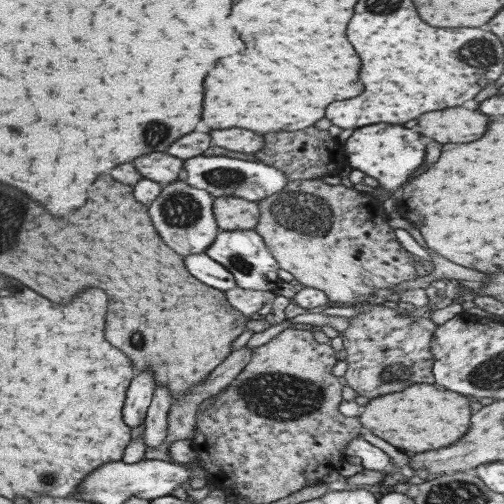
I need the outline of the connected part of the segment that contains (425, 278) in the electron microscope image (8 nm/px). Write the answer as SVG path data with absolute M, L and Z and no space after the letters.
M427 245L425 249L432 257L433 268L418 278L401 282L396 286L389 286L388 288L396 291L386 299L386 302L390 305L395 305L398 302L399 297L402 292L405 291L405 288L426 289L434 280L443 279L449 283L458 282L460 280L488 282L488 277L484 273L457 265L437 254L436 251L431 250Z

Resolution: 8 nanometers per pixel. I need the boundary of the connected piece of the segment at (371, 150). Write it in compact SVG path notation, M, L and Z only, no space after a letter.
M369 124L354 129L343 147L348 165L352 169L362 170L364 174L378 180L380 186L392 193L382 204L384 211L389 215L397 212L398 200L394 197L395 192L414 177L414 172L422 166L426 146L422 142L424 138L414 130L416 128L410 129L399 124Z

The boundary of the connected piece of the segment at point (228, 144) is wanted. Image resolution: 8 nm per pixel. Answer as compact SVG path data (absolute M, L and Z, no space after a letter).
M224 128L224 130L210 130L212 142L220 148L227 151L244 152L244 154L252 154L258 152L264 144L262 134L250 132L250 130L242 130L242 128Z

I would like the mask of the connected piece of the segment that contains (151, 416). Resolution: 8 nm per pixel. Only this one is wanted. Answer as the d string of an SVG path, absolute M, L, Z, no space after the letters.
M164 386L155 389L152 404L148 407L144 421L144 440L150 448L157 447L163 443L167 435L167 414L174 399L172 392Z

